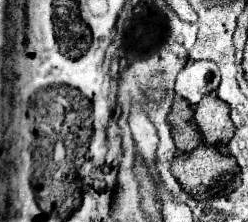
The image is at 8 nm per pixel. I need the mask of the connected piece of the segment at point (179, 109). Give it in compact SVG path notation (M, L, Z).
M174 100L170 110L170 126L174 132L174 142L180 152L192 152L202 144L202 134L196 128L194 110L186 100Z

